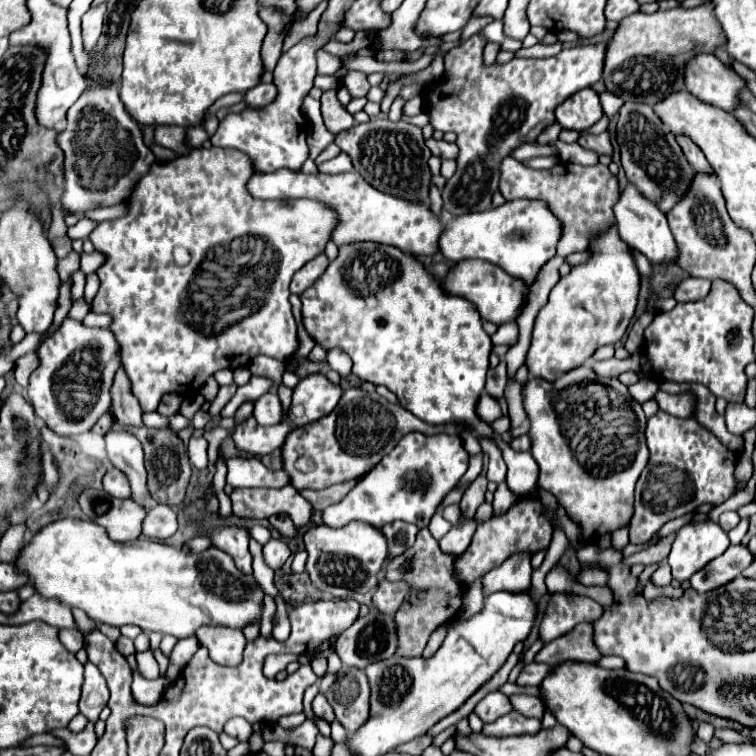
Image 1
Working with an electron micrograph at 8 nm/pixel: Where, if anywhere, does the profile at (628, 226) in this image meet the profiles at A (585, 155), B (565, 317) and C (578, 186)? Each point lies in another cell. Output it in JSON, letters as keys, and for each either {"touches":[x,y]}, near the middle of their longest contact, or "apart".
{"A":"apart","B":{"touches":[622,239]},"C":{"touches":[613,210]}}

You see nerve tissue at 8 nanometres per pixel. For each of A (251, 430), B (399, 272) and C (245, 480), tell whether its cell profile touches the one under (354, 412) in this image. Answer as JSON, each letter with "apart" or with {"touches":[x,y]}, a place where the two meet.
{"A":{"touches":[286,437]},"B":{"touches":[422,419]},"C":{"touches":[287,475]}}

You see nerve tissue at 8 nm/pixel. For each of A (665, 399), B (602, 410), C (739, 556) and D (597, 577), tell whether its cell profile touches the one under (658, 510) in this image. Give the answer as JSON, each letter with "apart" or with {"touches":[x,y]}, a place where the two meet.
{"A":{"touches":[673,415]},"B":{"touches":[641,470]},"C":"apart","D":"apart"}

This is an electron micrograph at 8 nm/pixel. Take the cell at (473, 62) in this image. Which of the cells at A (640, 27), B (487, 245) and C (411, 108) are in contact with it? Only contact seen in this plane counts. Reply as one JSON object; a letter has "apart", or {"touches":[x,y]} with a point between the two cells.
{"A":{"touches":[603,60]},"B":{"touches":[468,213]},"C":{"touches":[425,101]}}

